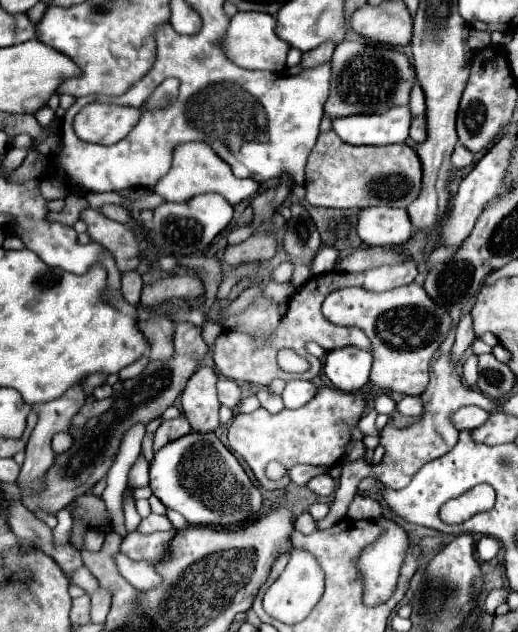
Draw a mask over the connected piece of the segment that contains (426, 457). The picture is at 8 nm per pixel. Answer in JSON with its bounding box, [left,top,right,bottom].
[316,331,500,529]

